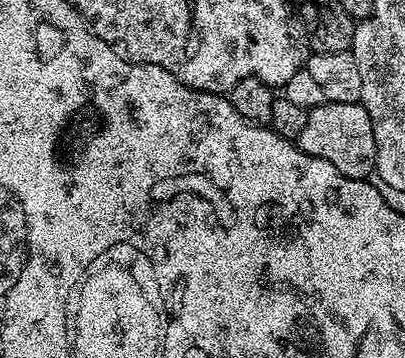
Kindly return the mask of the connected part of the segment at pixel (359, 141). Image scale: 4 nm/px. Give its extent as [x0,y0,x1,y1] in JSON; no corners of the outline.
[295,101,377,180]

